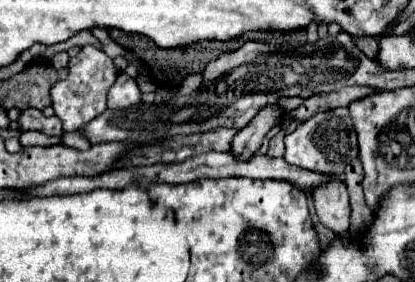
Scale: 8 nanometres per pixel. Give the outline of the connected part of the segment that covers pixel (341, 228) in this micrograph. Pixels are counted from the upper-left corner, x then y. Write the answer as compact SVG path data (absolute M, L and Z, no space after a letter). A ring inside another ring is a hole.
M335 177L325 185L311 189L315 213L319 221L335 233L347 233L349 229L349 195L345 183Z

